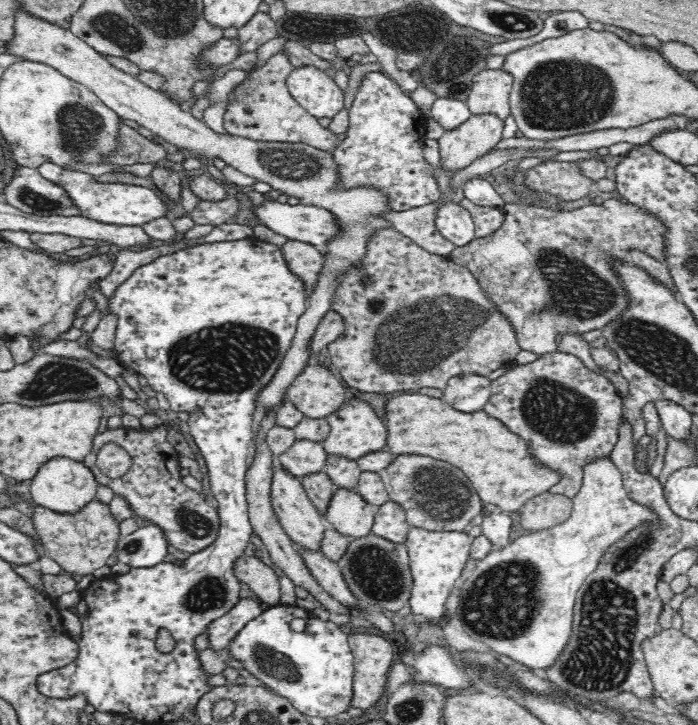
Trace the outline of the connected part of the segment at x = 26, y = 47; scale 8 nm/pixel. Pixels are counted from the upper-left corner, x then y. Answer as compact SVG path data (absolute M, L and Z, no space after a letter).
M16 11L16 20L15 20L15 35L13 36L13 39L10 42L7 42L9 44L8 51L12 53L12 55L16 55L16 57L24 57L27 61L33 61L33 62L40 62L47 66L52 66L52 68L55 68L56 70L59 70L64 76L67 76L68 78L71 78L72 80L79 82L80 84L83 84L88 88L88 90L91 90L100 100L106 105L109 106L118 116L122 117L123 119L128 120L134 120L134 122L138 122L140 126L144 126L144 128L147 128L148 130L151 130L154 134L156 134L158 137L162 137L163 143L166 144L170 149L182 149L184 152L188 152L189 156L194 156L196 158L206 158L207 160L209 158L215 160L216 158L221 159L225 162L226 165L234 167L234 169L240 171L242 174L245 174L246 176L252 177L256 179L258 182L265 182L270 186L270 188L274 190L278 190L280 194L286 194L288 197L297 198L299 200L298 203L306 206L317 206L317 207L324 207L324 209L330 211L334 217L336 217L336 224L338 224L338 232L332 236L332 238L328 238L328 242L324 244L324 260L323 260L323 266L319 273L319 278L317 281L317 284L314 286L314 289L308 291L308 298L307 298L307 310L300 315L300 319L297 323L297 328L295 331L295 336L292 342L292 345L288 350L286 351L286 354L284 354L282 360L280 361L280 366L278 366L278 370L276 370L276 374L272 376L272 380L270 380L263 388L258 392L257 398L255 401L255 413L253 415L253 420L255 421L254 425L254 435L255 435L255 429L257 429L257 423L259 423L258 420L262 420L263 416L268 413L274 411L284 400L287 398L287 392L288 387L295 381L295 378L308 366L308 364L311 363L311 350L309 350L310 344L312 344L312 338L314 338L314 334L316 334L316 328L318 328L318 324L320 324L320 320L324 318L324 315L328 313L334 302L334 296L336 296L336 290L340 290L340 284L342 284L342 280L348 276L348 272L350 270L354 270L354 268L358 268L362 266L362 262L364 262L364 258L366 258L366 249L368 241L380 230L380 229L395 229L393 228L393 224L385 217L386 213L389 213L390 211L394 211L391 207L391 204L389 204L389 196L381 190L381 188L377 188L377 186L372 186L371 184L358 184L358 186L352 186L352 188L345 188L343 184L339 184L339 170L337 170L337 164L334 160L332 151L328 150L320 150L318 148L314 148L313 146L310 146L308 144L304 143L292 143L292 142L266 142L266 141L260 141L260 140L252 140L251 138L244 138L242 136L230 134L230 133L216 133L214 130L210 129L206 123L204 123L203 119L197 119L195 118L191 111L184 111L183 109L180 109L180 105L174 100L170 100L170 98L166 97L166 95L162 94L162 92L154 90L153 88L150 88L147 84L144 84L143 82L140 82L136 77L123 72L122 70L119 70L118 68L115 68L110 64L110 62L107 62L101 54L94 50L89 44L86 44L86 42L83 41L83 39L78 38L72 31L68 29L64 29L60 26L53 25L50 22L46 22L40 18L32 17L32 15L29 15L28 13L24 11Z

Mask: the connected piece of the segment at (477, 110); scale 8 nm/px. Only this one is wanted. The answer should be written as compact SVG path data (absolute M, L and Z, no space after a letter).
M503 68L486 69L473 78L466 103L471 114L494 114L505 120L511 113L509 94L513 87L513 76Z

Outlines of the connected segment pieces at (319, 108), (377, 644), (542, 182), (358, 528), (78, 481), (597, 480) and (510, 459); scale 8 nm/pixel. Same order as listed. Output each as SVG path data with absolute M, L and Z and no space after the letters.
M294 67L286 84L298 104L318 119L332 118L345 109L343 90L320 68Z
M352 633L348 636L348 646L355 668L351 706L370 708L386 691L388 671L394 660L393 645L376 634Z
M549 161L528 169L525 186L537 192L548 192L561 200L568 200L572 206L590 192L592 180L578 171L578 165L570 162Z
M338 486L332 492L323 519L327 526L354 540L371 534L376 512L378 506L367 503L355 489Z
M56 456L46 460L34 474L30 484L30 494L36 505L60 514L74 514L95 498L98 486L99 482L89 466L71 458Z
M594 456L583 468L583 483L578 494L572 498L573 509L568 520L552 528L534 531L520 536L504 548L490 551L477 562L472 574L459 590L459 605L456 617L463 629L474 639L487 644L492 652L530 666L537 672L554 664L564 650L572 630L574 598L585 578L594 572L606 548L620 541L640 522L656 518L656 513L640 506L628 497L623 487L619 468L609 456Z
M420 393L402 394L392 398L386 404L386 448L393 454L422 454L431 456L436 460L442 460L458 467L468 477L477 490L484 504L495 504L501 512L509 515L530 498L549 491L552 486L560 482L561 474L541 464L531 453L529 444L518 434L514 434L503 422L480 410L472 413L464 413L456 410L438 398L430 398Z

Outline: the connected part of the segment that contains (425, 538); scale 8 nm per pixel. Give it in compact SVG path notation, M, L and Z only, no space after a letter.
M412 526L408 532L405 547L409 558L409 567L412 575L412 590L409 598L412 614L422 614L428 620L438 618L444 613L444 604L450 596L450 592L466 561L473 539L467 534L467 530L428 530Z

